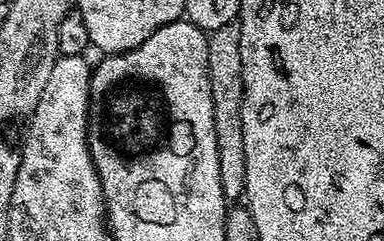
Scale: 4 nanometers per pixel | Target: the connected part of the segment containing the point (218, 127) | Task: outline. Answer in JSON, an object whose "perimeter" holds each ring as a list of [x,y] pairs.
{"perimeter":[[[238,20],[210,30],[207,39],[209,91],[213,95],[213,131],[217,135],[217,164],[221,170],[221,191],[235,203],[245,194],[245,131],[241,123],[243,72],[241,71],[241,27]]]}

